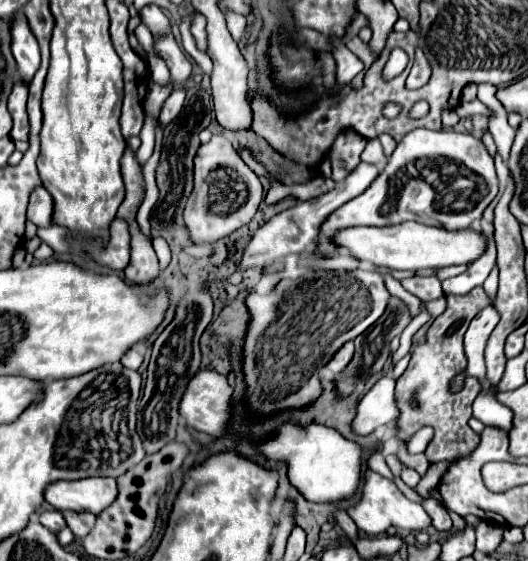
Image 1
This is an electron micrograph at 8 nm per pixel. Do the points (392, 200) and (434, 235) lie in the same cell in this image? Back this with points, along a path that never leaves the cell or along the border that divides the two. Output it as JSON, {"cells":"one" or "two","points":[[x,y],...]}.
{"cells":"two","points":[[345,228],[356,226],[384,227],[409,221],[419,222],[428,226],[443,226],[448,230],[468,229],[478,226]]}

